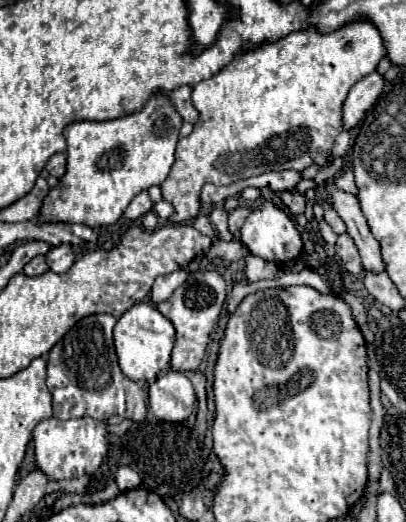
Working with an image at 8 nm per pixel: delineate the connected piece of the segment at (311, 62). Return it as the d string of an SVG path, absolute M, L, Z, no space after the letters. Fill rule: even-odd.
M369 21L349 23L329 35L321 35L311 27L307 31L289 33L275 43L267 43L263 45L263 49L253 49L237 55L217 75L193 85L191 101L193 107L199 111L199 121L193 125L191 135L179 139L175 163L169 171L169 177L159 185L163 199L173 205L173 215L169 217L169 221L175 225L193 223L201 209L201 189L207 183L231 185L239 179L247 179L251 175L261 175L267 171L303 171L313 163L325 167L327 153L331 151L335 137L343 131L341 103L345 101L345 95L359 79L373 73L383 57L385 45L379 31Z

